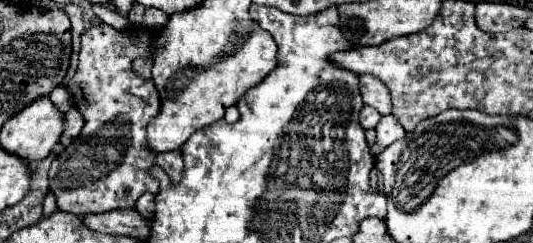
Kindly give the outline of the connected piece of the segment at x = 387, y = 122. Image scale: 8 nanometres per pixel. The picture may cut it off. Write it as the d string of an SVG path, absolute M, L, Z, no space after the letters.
M385 115L385 117L381 117L381 121L377 123L377 127L375 127L375 133L377 133L377 137L375 137L375 145L373 145L373 155L379 155L385 147L389 147L391 143L395 143L399 137L403 137L403 127L395 121L395 117L393 115Z

